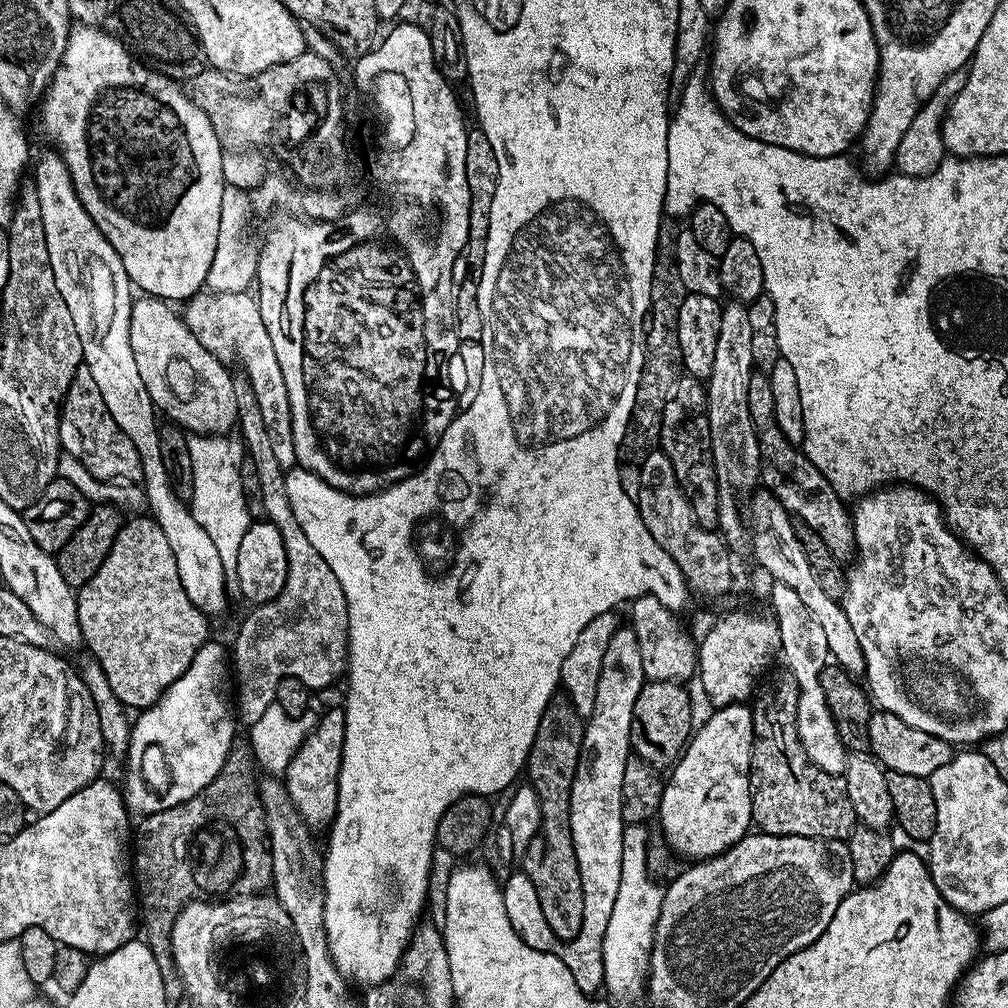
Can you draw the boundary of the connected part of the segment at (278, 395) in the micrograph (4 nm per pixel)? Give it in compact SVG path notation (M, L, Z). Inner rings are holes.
M201 290L183 305L182 315L184 318L184 325L192 331L194 338L198 338L198 342L202 342L202 346L206 346L208 352L213 352L218 359L225 362L233 362L232 360L240 359L240 364L244 367L241 368L243 375L247 376L249 382L254 386L254 394L258 398L258 407L262 409L262 418L266 418L266 430L270 430L270 442L274 445L274 458L278 458L278 462L285 468L285 470L293 467L293 465L296 464L296 454L294 452L294 434L292 433L290 398L286 394L286 378L282 378L282 366L278 366L278 354L274 354L274 342L270 342L270 330L266 330L266 322L262 318L259 299L248 290L242 293L216 293L209 290Z

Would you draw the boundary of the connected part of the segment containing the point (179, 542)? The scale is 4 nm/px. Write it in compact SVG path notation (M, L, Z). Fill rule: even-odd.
M187 503L180 508L150 508L158 526L162 526L162 534L166 534L166 542L170 542L170 550L174 550L174 558L178 562L178 578L182 578L182 586L194 602L194 606L205 614L220 612L228 604L228 588L224 585L226 569L214 542L208 540L206 530L198 526L192 516L191 507Z

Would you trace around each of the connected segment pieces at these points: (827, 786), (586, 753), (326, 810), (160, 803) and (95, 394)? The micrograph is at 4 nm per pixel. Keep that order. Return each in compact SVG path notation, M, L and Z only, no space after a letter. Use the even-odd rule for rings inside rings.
M791 674L783 675L769 675L759 685L750 704L753 734L752 766L748 775L752 787L751 823L772 836L844 840L852 835L858 824L846 786L841 777L826 774L826 770L814 766L806 750L802 750L796 729L800 687Z
M622 626L614 634L614 638L610 638L610 646L606 649L606 654L602 658L602 674L598 674L598 698L594 698L594 710L591 716L587 717L584 726L584 741L582 742L582 750L580 751L580 761L578 762L578 770L574 774L574 786L570 790L570 806L572 807L572 837L574 838L574 846L576 847L576 857L578 858L578 866L580 867L580 877L584 883L584 921L582 922L582 930L573 940L567 941L563 945L564 949L559 949L559 956L562 962L566 962L566 966L570 970L570 974L574 974L574 982L578 984L578 990L585 994L596 994L603 989L604 986L604 967L602 966L602 938L606 938L606 926L610 922L610 913L614 910L614 902L618 898L618 882L622 882L622 834L625 830L624 819L622 818L622 770L626 770L626 762L630 755L632 743L630 742L630 722L634 714L634 702L638 702L638 694L645 686L644 671L642 670L642 653L638 651L638 638L634 638L634 630L631 626Z
M342 706L330 709L320 720L313 725L313 730L309 732L299 750L295 752L291 759L290 766L284 775L284 785L290 794L291 801L295 808L305 820L309 827L327 827L335 819L337 810L337 778L340 774L342 750L345 744L345 710Z
M216 638L209 639L200 647L198 654L194 654L194 662L186 674L174 681L156 704L143 709L137 716L140 717L135 717L126 759L123 761L122 791L125 805L133 813L147 814L170 810L170 806L178 806L194 798L194 794L214 782L237 739L238 720L234 715L234 676L230 671L229 649L227 652Z
M83 366L76 371L60 406L60 447L65 453L80 459L100 480L117 477L134 481L141 479L140 455L134 442L130 442L114 418L110 418L110 410L106 410L106 402L102 402L102 390L98 390L94 378L90 378L90 370Z

